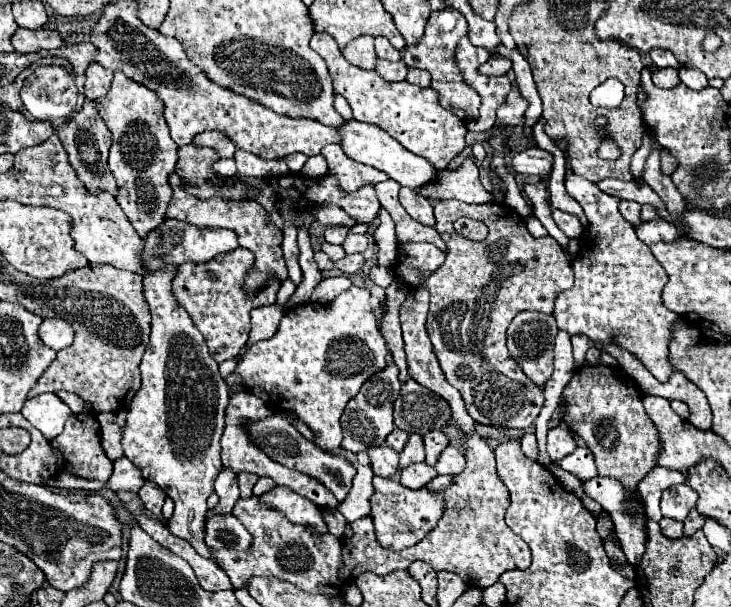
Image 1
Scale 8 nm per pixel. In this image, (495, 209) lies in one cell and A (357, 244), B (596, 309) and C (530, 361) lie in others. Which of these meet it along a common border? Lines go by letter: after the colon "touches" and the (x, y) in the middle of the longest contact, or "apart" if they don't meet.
A: apart
B: touches (565, 289)
C: touches (507, 347)

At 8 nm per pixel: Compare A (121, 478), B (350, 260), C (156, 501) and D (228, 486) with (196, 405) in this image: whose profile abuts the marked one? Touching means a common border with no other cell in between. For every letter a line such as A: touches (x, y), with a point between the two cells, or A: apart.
A: touches (135, 466)
B: apart
C: touches (157, 486)
D: touches (215, 479)

